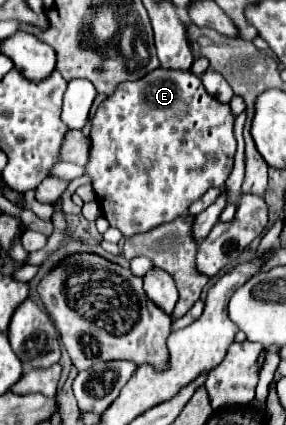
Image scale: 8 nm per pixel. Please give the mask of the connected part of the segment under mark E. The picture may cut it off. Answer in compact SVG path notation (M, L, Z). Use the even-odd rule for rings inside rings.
M155 68L153 72L145 74L139 80L127 80L115 86L115 92L111 96L107 96L101 106L97 108L93 120L91 120L91 132L89 132L89 140L91 140L91 150L89 150L89 162L85 166L85 176L91 178L91 186L93 192L97 194L97 200L101 204L103 216L109 220L111 226L119 228L123 232L125 238L139 234L139 232L147 232L159 224L171 222L177 216L185 216L187 208L199 200L209 188L221 188L225 184L225 180L229 178L231 170L233 170L233 156L235 156L235 136L233 136L233 124L235 124L235 116L231 112L229 104L223 104L217 100L217 96L209 94L203 88L203 82L197 74L193 74L191 70L173 70L173 68Z

